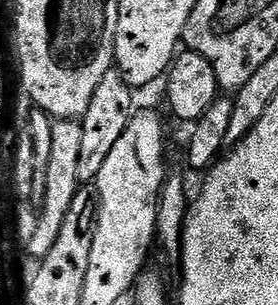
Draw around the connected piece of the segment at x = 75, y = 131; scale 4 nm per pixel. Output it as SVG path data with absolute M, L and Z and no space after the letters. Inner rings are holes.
M61 119L53 122L53 141L49 152L49 169L45 173L45 197L41 200L43 207L39 211L39 220L27 239L27 251L41 261L53 249L57 236L61 234L61 225L65 225L65 216L69 213L69 205L73 205L73 197L80 189L77 177L77 164L81 158L81 122L73 119Z

